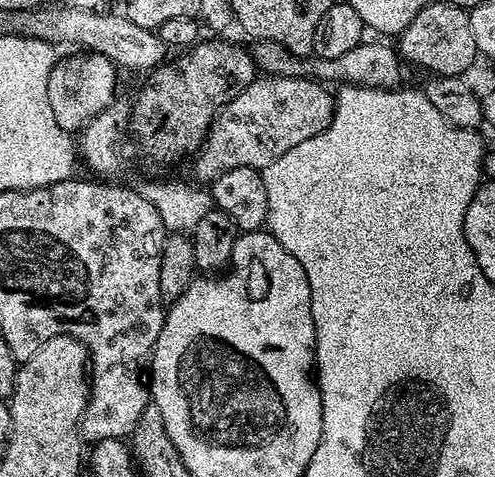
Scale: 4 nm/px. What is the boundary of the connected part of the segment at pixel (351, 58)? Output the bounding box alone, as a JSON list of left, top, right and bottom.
[253,40,404,88]

